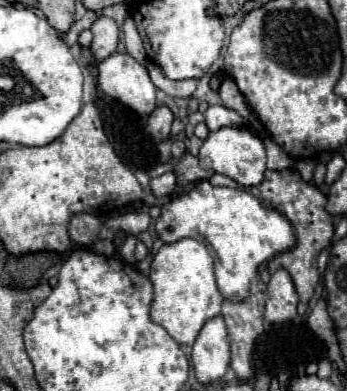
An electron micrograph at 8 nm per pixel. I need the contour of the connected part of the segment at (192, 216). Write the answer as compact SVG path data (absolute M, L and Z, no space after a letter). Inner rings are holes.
M209 180L197 182L191 192L167 202L161 208L155 230L163 242L177 242L189 236L211 244L215 252L217 286L223 298L247 296L257 266L295 244L293 228L283 214L273 208L263 208L263 204L245 190L211 186Z

